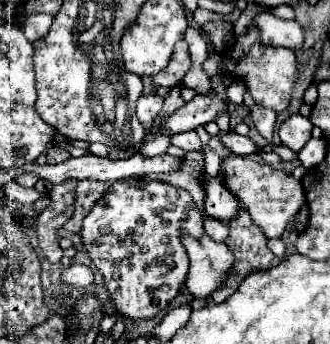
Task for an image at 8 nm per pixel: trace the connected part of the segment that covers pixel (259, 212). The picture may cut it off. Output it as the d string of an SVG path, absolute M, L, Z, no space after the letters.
M229 157L223 159L221 173L225 175L227 189L231 189L239 197L243 207L249 211L253 223L259 225L269 239L281 239L287 229L287 223L305 205L305 193L301 181L295 179L293 175L273 169L267 163L255 161L251 157Z

